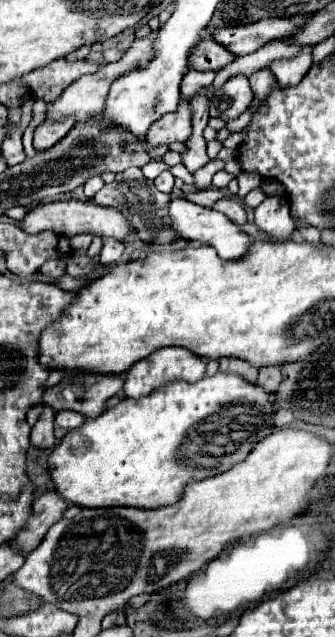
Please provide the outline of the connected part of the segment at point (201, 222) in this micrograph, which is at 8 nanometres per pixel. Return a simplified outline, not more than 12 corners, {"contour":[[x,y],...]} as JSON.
{"contour":[[185,199],[171,227],[225,261],[247,255],[251,237],[225,215]]}

